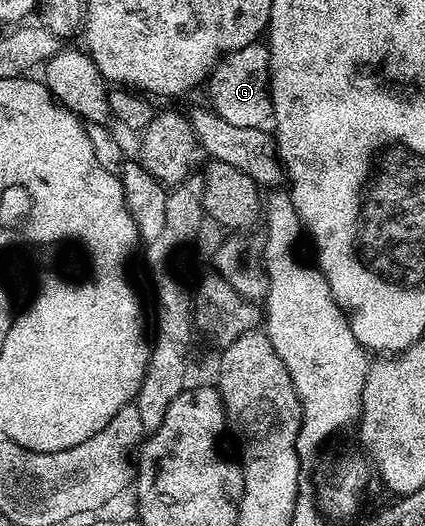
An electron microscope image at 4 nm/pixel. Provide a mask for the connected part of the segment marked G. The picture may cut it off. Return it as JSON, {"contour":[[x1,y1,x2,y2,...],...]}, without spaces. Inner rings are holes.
{"contour":[[257,41,227,55,216,65,207,81,210,107,233,126,264,127,272,117,269,94,270,54,268,47]]}

